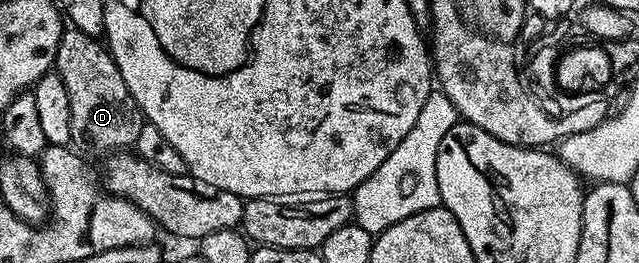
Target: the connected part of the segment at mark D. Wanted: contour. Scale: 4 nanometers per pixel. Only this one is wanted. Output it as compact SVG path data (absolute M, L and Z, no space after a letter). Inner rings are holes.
M70 27L62 34L54 64L60 79L64 79L64 87L68 90L68 108L72 110L70 145L86 155L91 155L90 153L109 155L133 147L140 135L144 118L132 91L128 91L128 83L124 83L124 75L120 75L118 65L109 48L99 38L89 37L84 35L84 31Z

